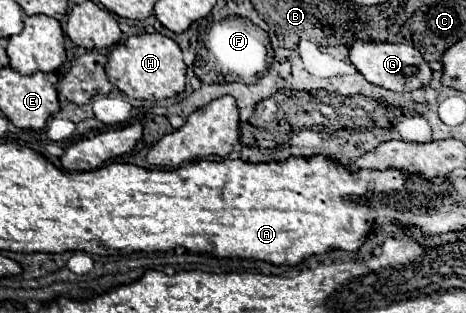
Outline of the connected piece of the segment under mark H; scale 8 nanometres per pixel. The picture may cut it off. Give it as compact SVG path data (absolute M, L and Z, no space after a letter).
M159 32L131 36L117 44L109 54L109 64L105 68L111 84L135 100L163 100L181 94L185 90L185 70L187 66L181 48Z

